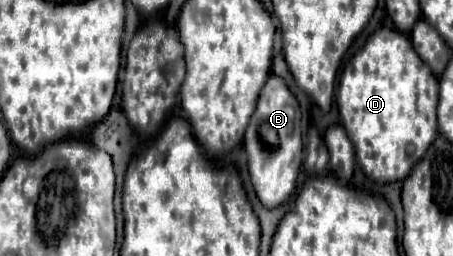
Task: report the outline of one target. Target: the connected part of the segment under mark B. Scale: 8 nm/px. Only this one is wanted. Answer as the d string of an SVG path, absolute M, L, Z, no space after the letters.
M271 75L261 91L257 109L245 131L245 151L251 183L263 207L275 209L289 201L297 191L297 175L303 159L301 111L295 97L277 75Z

